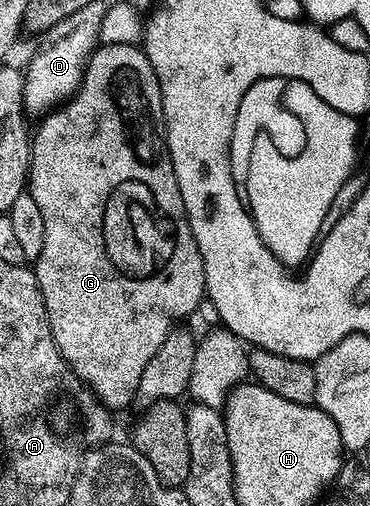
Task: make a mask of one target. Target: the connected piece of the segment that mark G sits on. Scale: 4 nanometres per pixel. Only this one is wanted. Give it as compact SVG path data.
M105 44L96 49L92 53L91 59L88 60L88 69L84 72L84 80L77 88L75 96L67 101L66 106L59 110L53 111L37 130L36 134L30 140L30 163L28 166L28 182L27 191L32 192L32 200L36 203L36 208L40 211L40 224L44 227L44 237L40 240L40 257L34 263L34 271L36 273L36 284L42 290L42 298L46 302L46 314L50 322L50 330L54 334L54 342L58 346L60 356L69 366L72 367L72 373L80 379L81 384L92 392L92 395L109 410L117 410L116 408L124 408L131 400L137 399L136 391L138 390L138 381L142 379L142 370L146 370L146 366L150 363L150 358L154 358L154 354L158 354L158 346L162 346L162 342L166 342L166 334L172 330L174 322L180 322L184 316L184 312L192 312L203 301L206 296L204 287L204 259L198 250L198 242L192 233L192 227L188 221L188 215L184 209L182 202L182 194L178 190L178 178L174 174L174 166L172 159L168 153L168 142L164 134L164 111L162 110L162 90L158 78L154 74L154 70L150 66L148 56L135 44Z

